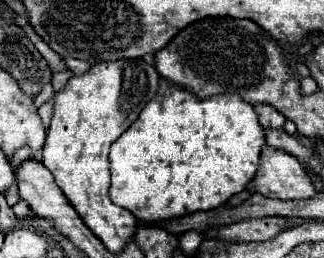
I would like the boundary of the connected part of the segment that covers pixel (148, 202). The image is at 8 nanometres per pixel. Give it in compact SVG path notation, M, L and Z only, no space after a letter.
M162 78L156 96L110 148L110 200L116 206L130 210L138 220L144 222L180 218L200 210L214 210L230 196L248 188L258 170L260 150L264 144L264 132L258 124L254 108L240 96L220 94L198 100L192 92Z

